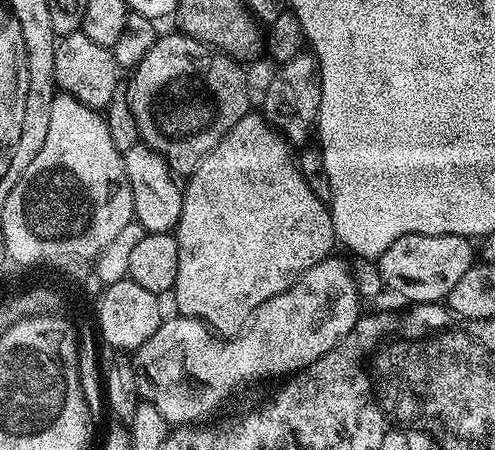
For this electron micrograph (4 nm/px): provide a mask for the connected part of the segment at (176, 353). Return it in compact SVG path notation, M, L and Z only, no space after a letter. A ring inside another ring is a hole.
M328 258L322 260L317 266L313 266L307 272L303 273L298 280L295 281L291 287L287 288L281 294L277 294L273 298L269 298L255 311L253 317L253 323L246 330L230 337L224 338L216 334L212 329L208 328L202 320L195 319L194 316L172 316L164 319L162 324L157 329L147 342L138 348L134 353L133 360L137 365L138 371L144 376L147 375L151 379L151 393L149 393L149 399L152 404L157 406L157 410L161 410L161 414L167 419L168 425L171 426L187 426L192 422L202 421L227 395L230 394L234 388L239 388L242 384L247 384L250 380L255 380L258 376L283 376L288 374L294 374L303 371L304 368L308 368L313 362L317 362L317 358L321 358L329 350L333 350L345 339L346 336L352 335L355 330L355 325L359 323L361 319L361 313L359 313L359 300L361 301L361 292L357 287L356 281L347 273L347 268L341 261L335 260L336 258Z

